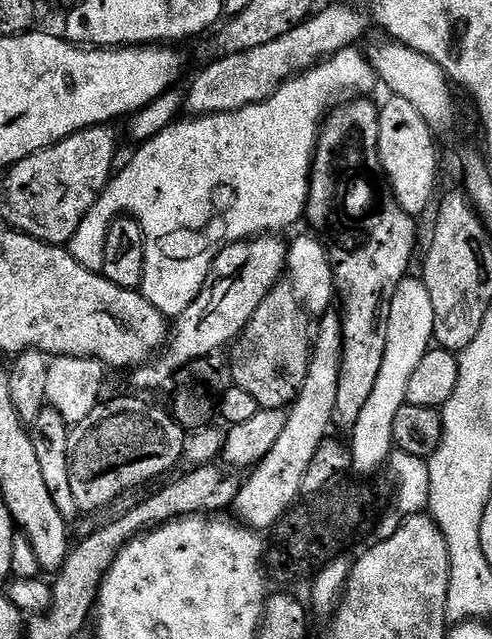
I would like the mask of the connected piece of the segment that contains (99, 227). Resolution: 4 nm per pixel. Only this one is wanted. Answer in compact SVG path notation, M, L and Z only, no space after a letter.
M351 48L341 50L333 58L327 58L325 62L318 63L312 69L294 75L272 97L260 104L252 104L248 108L228 112L227 114L194 116L189 119L191 122L185 122L185 120L175 122L173 126L169 126L167 130L160 132L152 140L141 143L137 147L138 151L131 156L130 163L123 170L121 167L111 177L110 182L104 188L104 192L96 200L96 204L92 204L88 216L84 216L84 220L80 220L80 228L76 228L76 236L72 236L72 240L68 243L70 255L80 264L84 264L84 268L101 271L108 228L116 218L123 216L135 218L146 237L146 263L144 264L140 293L167 319L177 319L178 315L186 311L192 304L192 300L196 300L196 296L202 291L202 286L206 283L206 277L210 274L210 265L213 264L216 256L225 246L233 246L236 242L266 236L271 232L282 232L278 230L286 230L289 226L296 225L298 221L300 223L303 221L306 212L306 197L310 191L310 166L314 162L314 149L318 143L318 132L322 129L322 123L325 122L326 115L347 96L370 96L373 95L374 89L379 89L379 86L378 73L372 68L369 57L363 51L361 54L358 48Z

